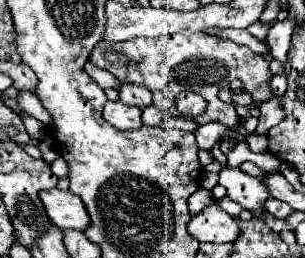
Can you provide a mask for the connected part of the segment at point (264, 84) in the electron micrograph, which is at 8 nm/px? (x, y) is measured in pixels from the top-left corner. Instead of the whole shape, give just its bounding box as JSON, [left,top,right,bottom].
[90,30,274,126]

